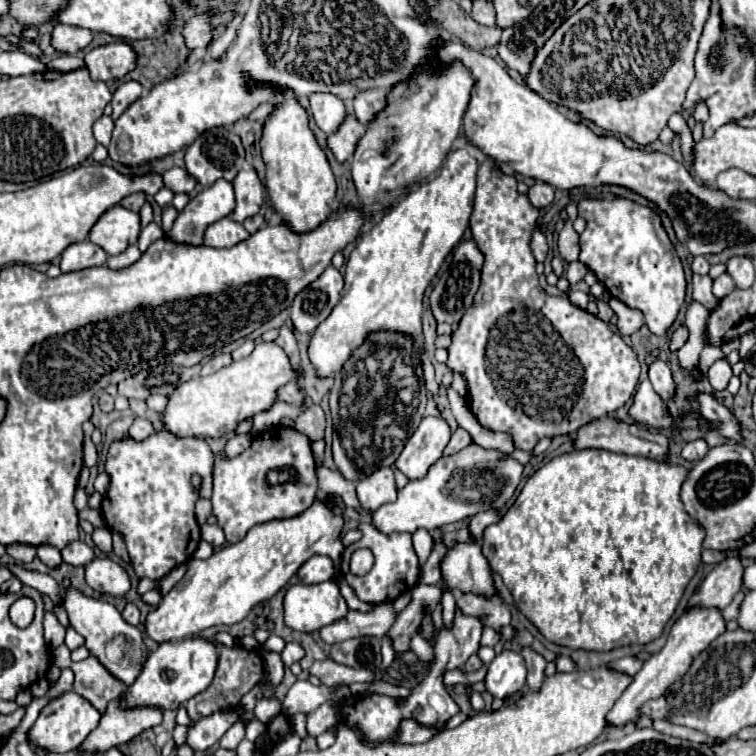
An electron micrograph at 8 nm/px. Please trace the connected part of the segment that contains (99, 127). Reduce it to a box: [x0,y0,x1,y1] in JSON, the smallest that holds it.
[94,114,114,146]

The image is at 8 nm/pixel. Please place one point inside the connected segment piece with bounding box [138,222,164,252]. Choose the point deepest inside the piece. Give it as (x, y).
(152, 232)

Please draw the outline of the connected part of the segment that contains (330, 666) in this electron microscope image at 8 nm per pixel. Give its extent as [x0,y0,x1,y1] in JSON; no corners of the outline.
[310,658,372,686]

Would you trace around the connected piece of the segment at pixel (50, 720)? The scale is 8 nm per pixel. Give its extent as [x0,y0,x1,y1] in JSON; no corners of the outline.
[30,690,100,752]

